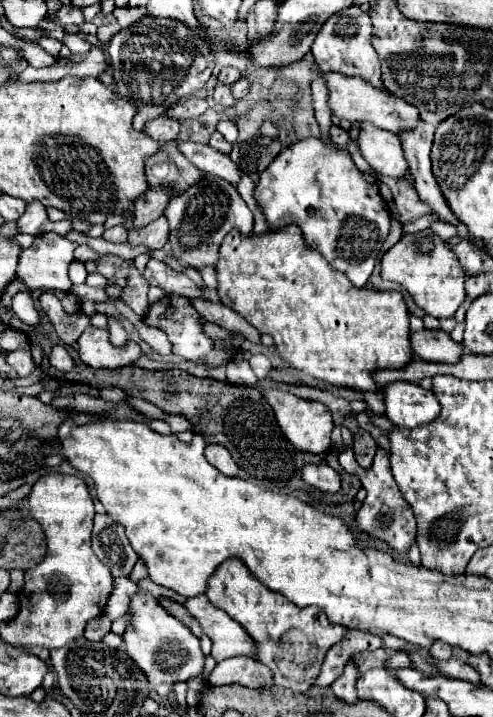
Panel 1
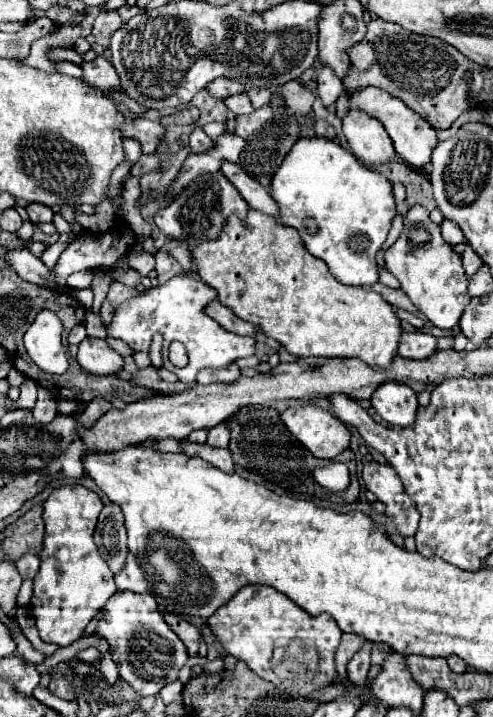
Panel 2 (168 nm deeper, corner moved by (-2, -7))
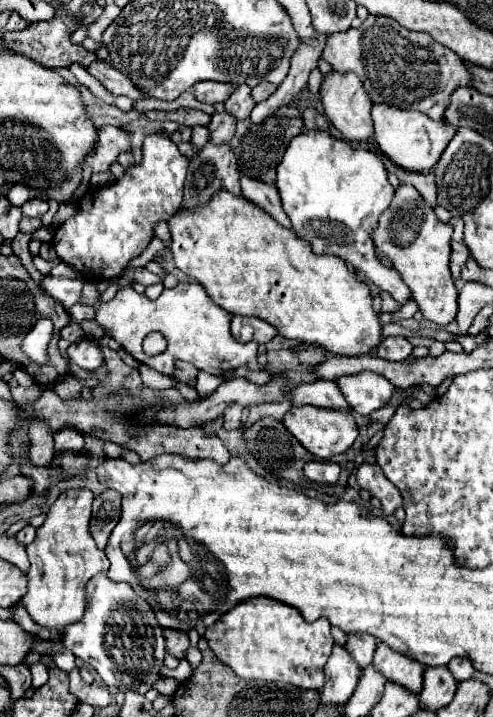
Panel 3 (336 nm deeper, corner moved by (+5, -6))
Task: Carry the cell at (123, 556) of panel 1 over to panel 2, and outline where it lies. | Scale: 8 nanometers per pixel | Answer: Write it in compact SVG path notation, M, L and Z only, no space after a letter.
M106 503L100 519L96 523L94 541L102 559L110 565L114 573L124 567L128 549L126 549L126 529L124 529L124 515L122 509L114 503Z

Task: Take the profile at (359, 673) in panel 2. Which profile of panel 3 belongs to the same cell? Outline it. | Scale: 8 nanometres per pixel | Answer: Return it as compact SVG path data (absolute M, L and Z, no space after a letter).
M349 634L345 648L351 654L351 658L359 664L359 668L365 668L373 660L377 640L373 636L367 636L367 634Z

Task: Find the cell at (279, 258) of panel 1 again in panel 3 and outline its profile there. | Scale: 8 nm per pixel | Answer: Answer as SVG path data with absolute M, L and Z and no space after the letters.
M217 192L211 198L211 204L205 204L203 208L195 208L195 212L177 212L171 220L169 220L169 230L171 230L171 252L173 252L173 260L177 264L177 268L181 272L185 272L187 276L193 276L209 294L209 298L225 308L229 314L233 316L257 316L261 320L267 320L271 326L277 328L277 334L281 334L283 338L293 338L297 342L311 342L315 346L321 346L327 352L333 354L341 354L341 356L365 356L371 354L379 342L381 342L381 322L379 322L379 314L375 314L373 310L373 296L367 288L367 284L351 270L347 268L347 264L343 264L343 260L335 258L335 256L315 256L311 252L311 246L305 240L299 240L295 236L295 232L291 232L289 228L277 224L271 216L267 216L267 212L263 212L261 208L255 208L255 204L243 200L243 196L231 196L231 192Z

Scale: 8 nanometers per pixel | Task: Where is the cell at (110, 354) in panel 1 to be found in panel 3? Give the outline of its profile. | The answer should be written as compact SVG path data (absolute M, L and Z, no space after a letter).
M81 340L69 346L67 350L69 362L85 368L85 370L95 370L105 364L105 356L101 352L101 346L93 340Z

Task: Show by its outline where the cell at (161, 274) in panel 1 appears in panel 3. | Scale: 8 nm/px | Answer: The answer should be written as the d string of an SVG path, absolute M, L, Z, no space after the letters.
M233 316L231 318L231 334L239 342L249 342L257 340L259 344L269 342L277 332L271 324L259 320L259 318L243 318L243 316Z

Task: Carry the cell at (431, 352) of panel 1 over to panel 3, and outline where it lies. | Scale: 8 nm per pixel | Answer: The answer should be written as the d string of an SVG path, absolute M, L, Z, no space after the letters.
M389 336L389 338L383 338L383 342L379 344L377 348L377 356L383 356L387 360L405 360L409 354L413 352L413 346L407 338L403 336Z

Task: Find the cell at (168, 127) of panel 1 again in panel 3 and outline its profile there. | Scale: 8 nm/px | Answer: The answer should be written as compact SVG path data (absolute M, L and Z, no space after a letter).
M103 126L99 128L99 144L95 146L95 152L87 156L87 164L83 170L83 176L89 180L89 176L95 172L93 168L99 168L99 172L109 170L109 166L117 160L121 152L131 150L131 132L119 126Z

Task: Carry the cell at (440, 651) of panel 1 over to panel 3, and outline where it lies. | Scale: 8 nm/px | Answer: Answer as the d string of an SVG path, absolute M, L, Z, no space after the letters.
M453 658L453 660L447 664L447 668L449 668L449 672L453 674L453 678L455 678L457 682L463 682L463 680L473 678L473 672L475 672L475 668L471 666L471 662L469 662L467 658Z

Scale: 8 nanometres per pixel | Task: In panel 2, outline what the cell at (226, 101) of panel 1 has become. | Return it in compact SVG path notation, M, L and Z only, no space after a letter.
M246 93L232 95L232 97L228 97L224 103L226 103L226 107L228 107L230 111L234 111L236 115L248 115L248 113L254 111L254 107L252 107L252 103L250 103L250 99L248 99Z

